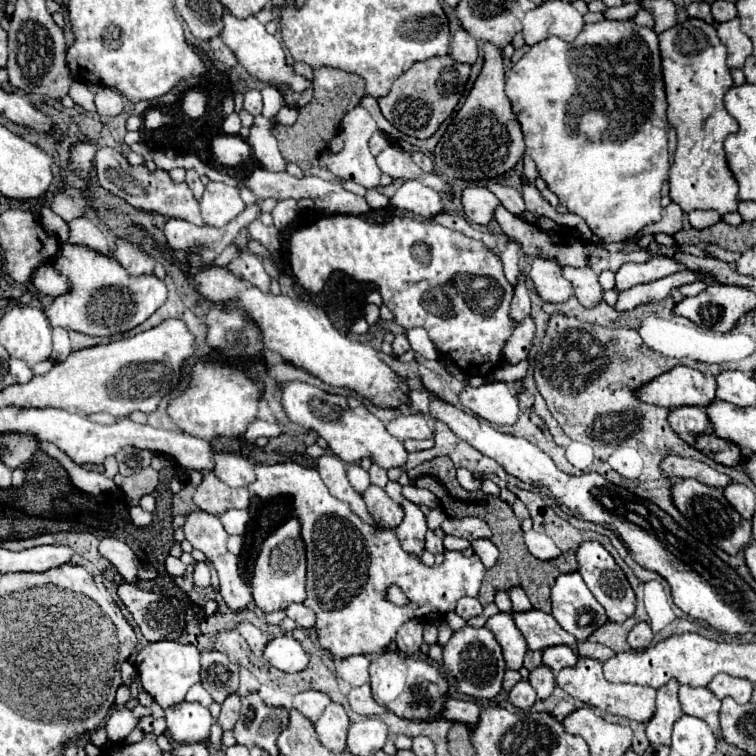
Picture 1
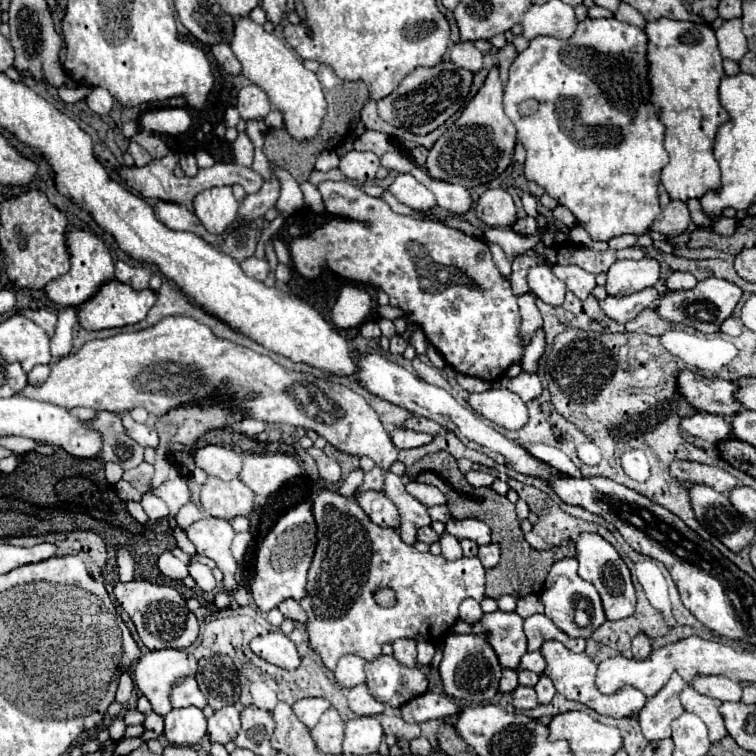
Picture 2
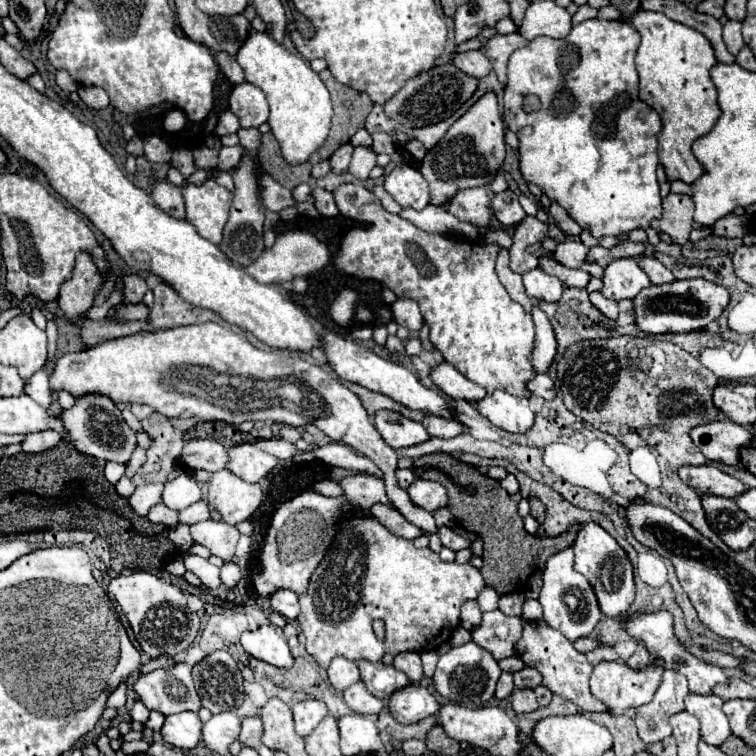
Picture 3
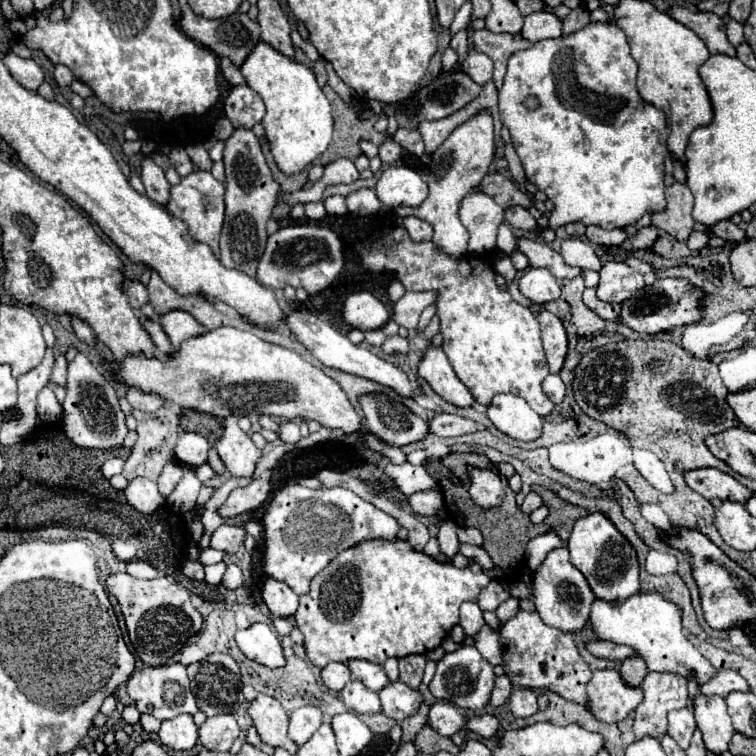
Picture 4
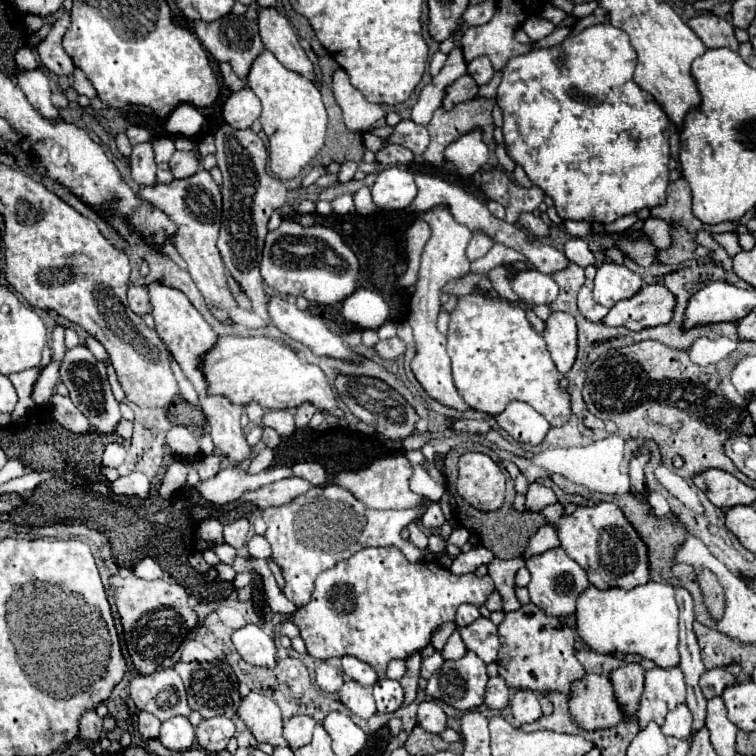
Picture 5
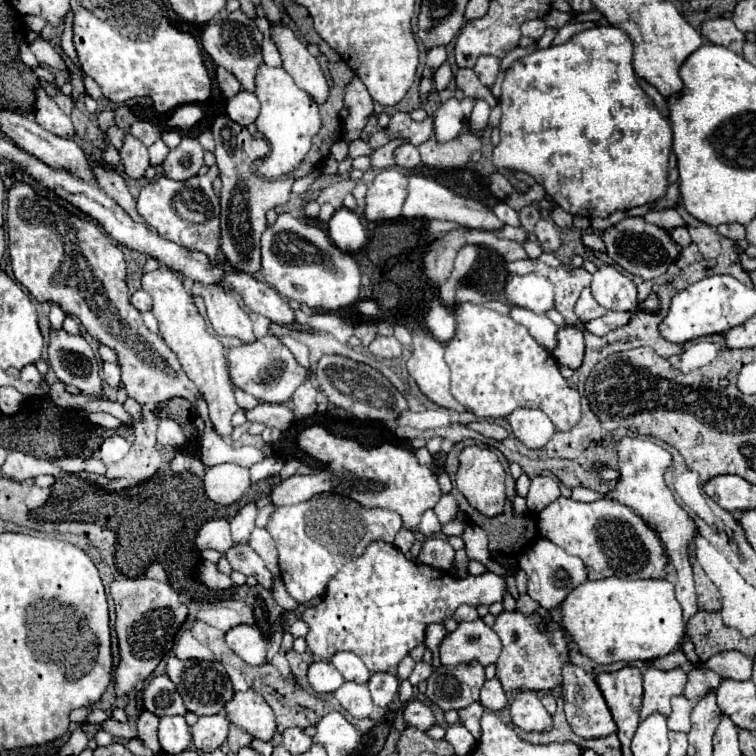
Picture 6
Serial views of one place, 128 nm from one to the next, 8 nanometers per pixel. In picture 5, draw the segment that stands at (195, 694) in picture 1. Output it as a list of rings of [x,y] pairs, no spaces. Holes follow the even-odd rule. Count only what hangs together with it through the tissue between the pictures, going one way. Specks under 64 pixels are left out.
[[[174,668],[156,670],[152,674],[138,674],[130,682],[130,698],[138,710],[154,714],[158,720],[174,716],[190,716],[186,688]]]

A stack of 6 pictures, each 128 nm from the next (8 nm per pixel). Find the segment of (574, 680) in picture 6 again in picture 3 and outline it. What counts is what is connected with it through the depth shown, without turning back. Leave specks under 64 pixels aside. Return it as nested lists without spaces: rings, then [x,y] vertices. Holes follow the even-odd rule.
[[[618,660],[618,662],[600,662],[594,668],[594,674],[590,678],[590,690],[598,700],[608,704],[608,710],[614,716],[620,716],[630,706],[638,708],[638,706],[648,704],[652,700],[652,696],[656,694],[658,686],[662,684],[662,674],[664,674],[664,662],[662,660],[658,660],[656,664],[650,664],[646,668],[640,668],[640,670],[630,668],[622,660]]]

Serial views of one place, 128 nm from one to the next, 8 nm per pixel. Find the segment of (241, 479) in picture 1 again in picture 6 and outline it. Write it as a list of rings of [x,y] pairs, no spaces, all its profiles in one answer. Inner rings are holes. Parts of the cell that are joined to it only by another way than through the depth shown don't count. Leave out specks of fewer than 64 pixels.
[[[162,418],[160,420],[160,428],[158,428],[158,442],[162,446],[170,446],[170,448],[182,448],[188,440],[184,430],[180,428],[180,424],[176,424],[170,418]]]

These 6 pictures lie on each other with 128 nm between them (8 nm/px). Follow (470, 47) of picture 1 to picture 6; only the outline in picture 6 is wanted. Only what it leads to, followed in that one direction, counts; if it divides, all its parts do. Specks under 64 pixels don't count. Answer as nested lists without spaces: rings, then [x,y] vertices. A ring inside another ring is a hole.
[[[480,56],[476,66],[474,66],[474,72],[478,76],[478,80],[484,84],[484,86],[492,86],[500,68],[498,68],[500,60],[494,58],[494,56]]]

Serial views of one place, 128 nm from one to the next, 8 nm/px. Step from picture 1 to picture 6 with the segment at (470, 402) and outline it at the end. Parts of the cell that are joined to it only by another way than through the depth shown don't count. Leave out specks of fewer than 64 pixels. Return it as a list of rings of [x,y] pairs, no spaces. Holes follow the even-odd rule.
[[[516,408],[510,416],[508,416],[510,428],[514,432],[514,436],[528,448],[544,448],[546,442],[550,440],[550,436],[556,432],[554,424],[550,422],[550,418],[534,408]]]

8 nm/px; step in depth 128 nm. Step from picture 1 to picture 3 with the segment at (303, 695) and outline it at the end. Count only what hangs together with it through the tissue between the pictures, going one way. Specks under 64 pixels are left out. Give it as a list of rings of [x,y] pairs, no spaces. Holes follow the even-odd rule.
[[[304,700],[304,702],[294,704],[292,712],[294,712],[294,722],[296,722],[296,732],[306,738],[328,714],[328,708],[320,700]]]

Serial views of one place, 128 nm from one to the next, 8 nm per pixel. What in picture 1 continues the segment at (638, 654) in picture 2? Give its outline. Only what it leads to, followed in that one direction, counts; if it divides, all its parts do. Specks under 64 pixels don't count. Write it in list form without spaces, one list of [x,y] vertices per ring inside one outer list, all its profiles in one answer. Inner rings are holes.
[[[640,622],[640,624],[636,624],[636,626],[630,630],[630,634],[628,634],[628,644],[630,644],[630,648],[634,648],[634,650],[644,650],[644,648],[648,648],[648,646],[652,644],[652,638],[654,638],[654,632],[652,632],[650,624],[648,624],[648,622]]]

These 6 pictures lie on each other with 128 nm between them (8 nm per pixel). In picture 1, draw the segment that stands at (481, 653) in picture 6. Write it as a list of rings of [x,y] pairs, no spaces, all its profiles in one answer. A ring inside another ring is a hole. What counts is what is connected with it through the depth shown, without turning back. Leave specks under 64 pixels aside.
[[[552,646],[544,652],[544,660],[542,664],[552,668],[554,672],[560,672],[562,668],[568,668],[568,666],[576,666],[580,660],[578,654],[574,654],[572,648],[568,646]]]

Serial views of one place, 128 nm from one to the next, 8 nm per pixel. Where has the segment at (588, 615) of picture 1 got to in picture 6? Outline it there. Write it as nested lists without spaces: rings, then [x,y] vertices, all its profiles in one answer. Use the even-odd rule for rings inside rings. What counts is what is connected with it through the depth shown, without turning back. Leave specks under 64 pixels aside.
[[[546,538],[536,540],[524,554],[520,554],[518,564],[528,574],[528,596],[546,610],[558,608],[576,586],[588,580],[584,562],[578,556],[566,554],[562,548],[558,548]]]

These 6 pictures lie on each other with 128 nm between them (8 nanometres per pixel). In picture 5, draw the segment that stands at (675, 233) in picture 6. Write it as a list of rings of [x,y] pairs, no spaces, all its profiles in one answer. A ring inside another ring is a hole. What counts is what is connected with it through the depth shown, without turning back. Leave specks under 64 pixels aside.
[[[648,218],[642,226],[642,232],[646,234],[646,238],[660,250],[660,248],[668,248],[670,246],[670,224],[658,218]]]

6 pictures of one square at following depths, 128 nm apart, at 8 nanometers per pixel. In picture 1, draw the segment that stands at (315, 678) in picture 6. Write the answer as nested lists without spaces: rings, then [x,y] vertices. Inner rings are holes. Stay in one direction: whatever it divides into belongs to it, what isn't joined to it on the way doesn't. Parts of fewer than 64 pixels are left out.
[[[348,656],[344,660],[338,662],[336,666],[336,674],[346,680],[350,686],[362,686],[370,680],[368,674],[368,666],[370,666],[370,658],[368,656]]]

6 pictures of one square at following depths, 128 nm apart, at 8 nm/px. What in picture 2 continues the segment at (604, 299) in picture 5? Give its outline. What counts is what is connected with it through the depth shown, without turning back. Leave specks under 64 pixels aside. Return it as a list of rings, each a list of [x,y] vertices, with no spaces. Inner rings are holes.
[[[654,258],[618,260],[608,270],[606,290],[610,296],[628,296],[640,288],[654,286],[660,280],[662,268]]]

